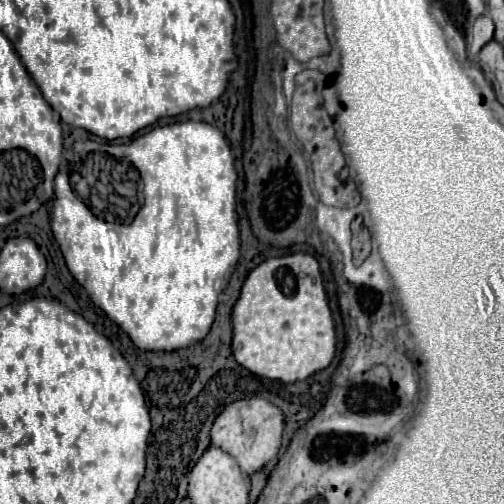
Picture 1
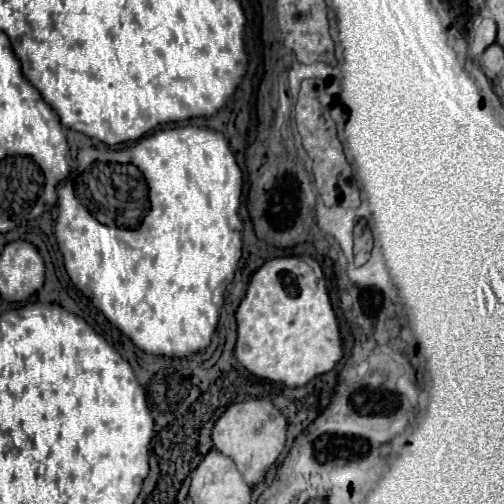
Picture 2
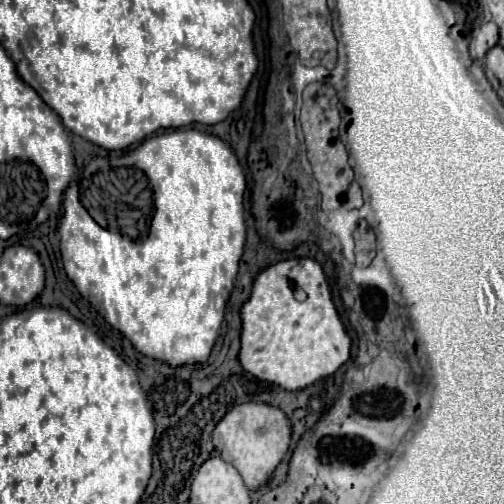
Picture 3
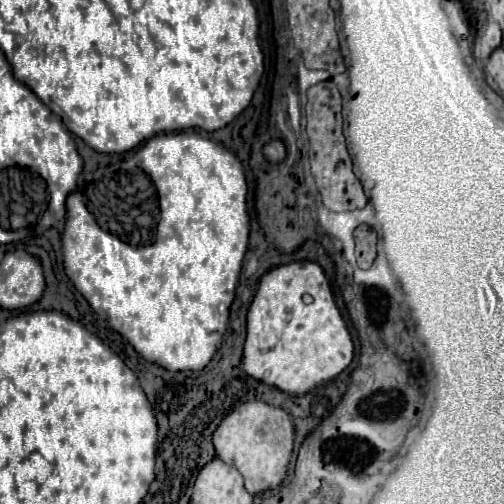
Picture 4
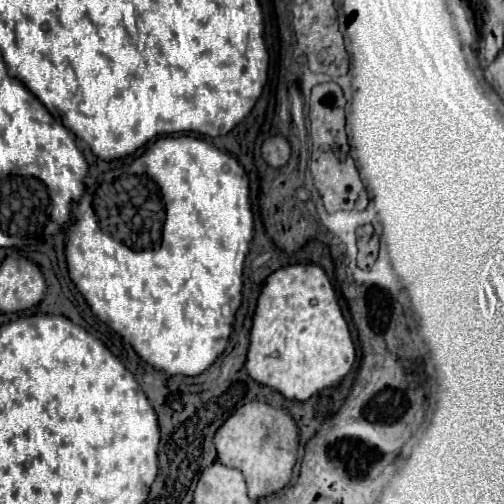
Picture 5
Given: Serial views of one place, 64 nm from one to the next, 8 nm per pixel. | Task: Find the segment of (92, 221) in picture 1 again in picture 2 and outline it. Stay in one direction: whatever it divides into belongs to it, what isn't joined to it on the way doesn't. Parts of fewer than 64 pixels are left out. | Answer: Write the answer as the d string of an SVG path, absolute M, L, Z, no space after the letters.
M178 126L164 128L142 136L134 146L114 150L104 146L78 148L76 158L70 158L70 174L58 184L58 218L54 224L54 234L58 248L64 254L64 266L70 280L90 298L90 302L116 326L120 328L142 352L158 356L190 356L204 350L210 344L214 328L218 324L220 306L224 302L224 290L232 282L240 250L242 250L242 222L238 216L240 192L242 192L242 172L236 158L226 142L226 138L210 128L200 126Z

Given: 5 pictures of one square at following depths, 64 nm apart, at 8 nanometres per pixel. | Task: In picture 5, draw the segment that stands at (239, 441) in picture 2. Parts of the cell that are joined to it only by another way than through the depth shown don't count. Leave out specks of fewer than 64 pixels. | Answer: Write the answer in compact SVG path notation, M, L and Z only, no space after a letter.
M248 402L240 406L226 422L218 428L214 436L214 446L218 450L218 460L236 468L244 474L248 496L252 500L264 498L272 492L284 488L292 476L298 450L298 428L282 408L272 408L266 402Z

